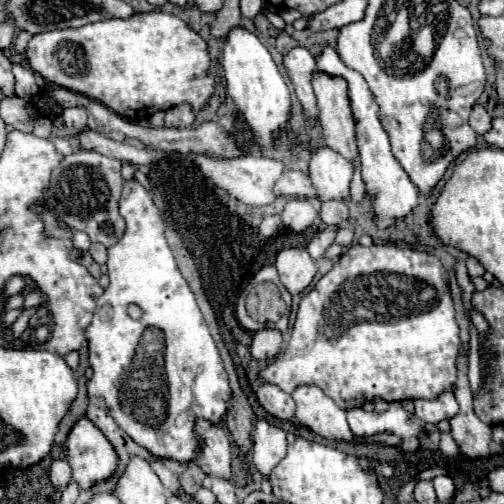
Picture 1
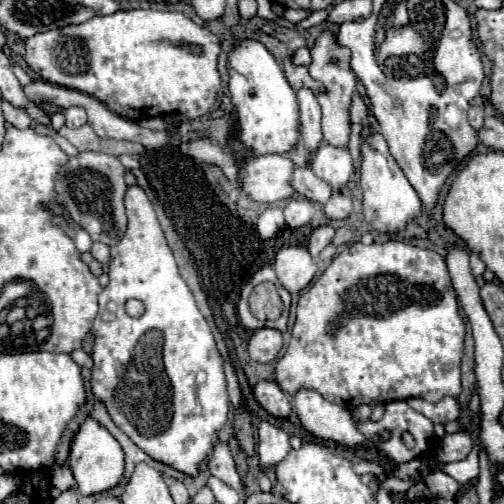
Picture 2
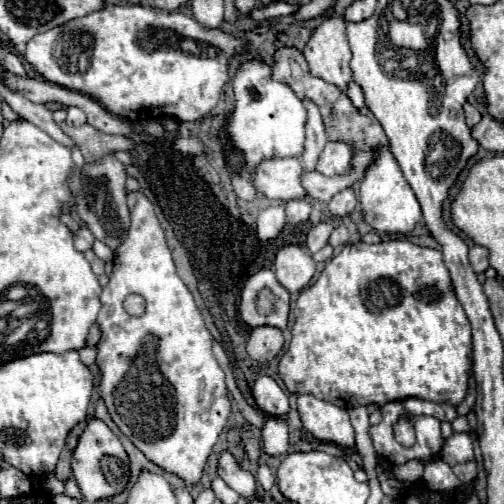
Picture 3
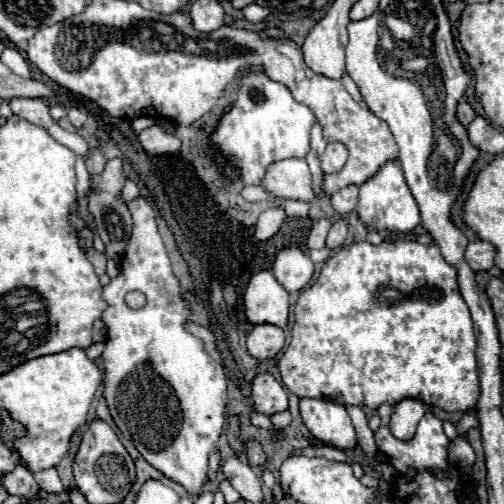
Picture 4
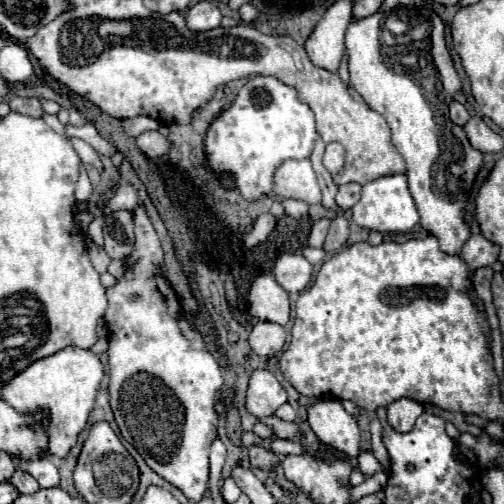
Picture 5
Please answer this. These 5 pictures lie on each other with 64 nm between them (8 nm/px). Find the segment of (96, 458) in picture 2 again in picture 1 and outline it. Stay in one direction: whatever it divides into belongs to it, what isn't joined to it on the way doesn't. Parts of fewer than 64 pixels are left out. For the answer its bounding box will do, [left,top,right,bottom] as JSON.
[66,418,116,490]

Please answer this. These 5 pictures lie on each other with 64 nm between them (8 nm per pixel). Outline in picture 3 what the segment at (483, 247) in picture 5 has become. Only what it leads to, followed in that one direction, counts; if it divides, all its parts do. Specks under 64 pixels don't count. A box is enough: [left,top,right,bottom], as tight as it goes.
[470,246,488,274]

